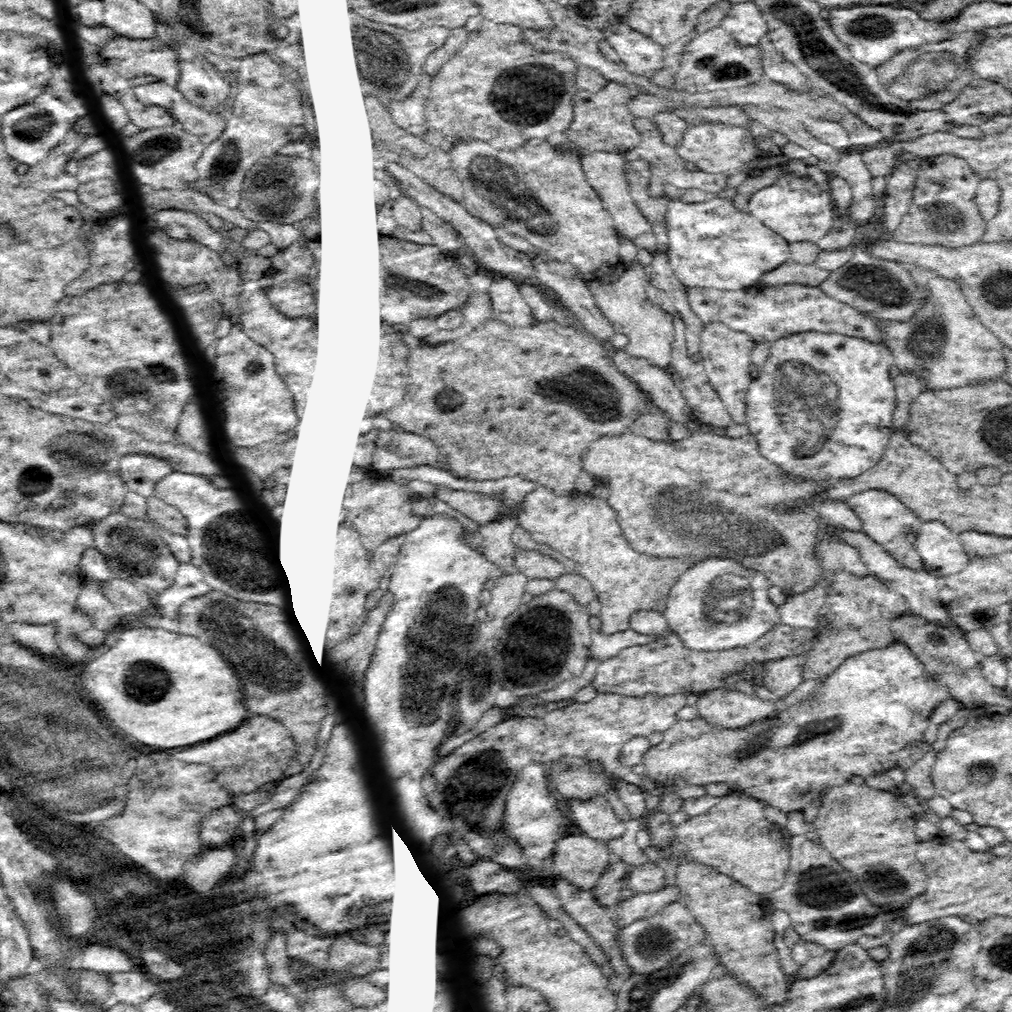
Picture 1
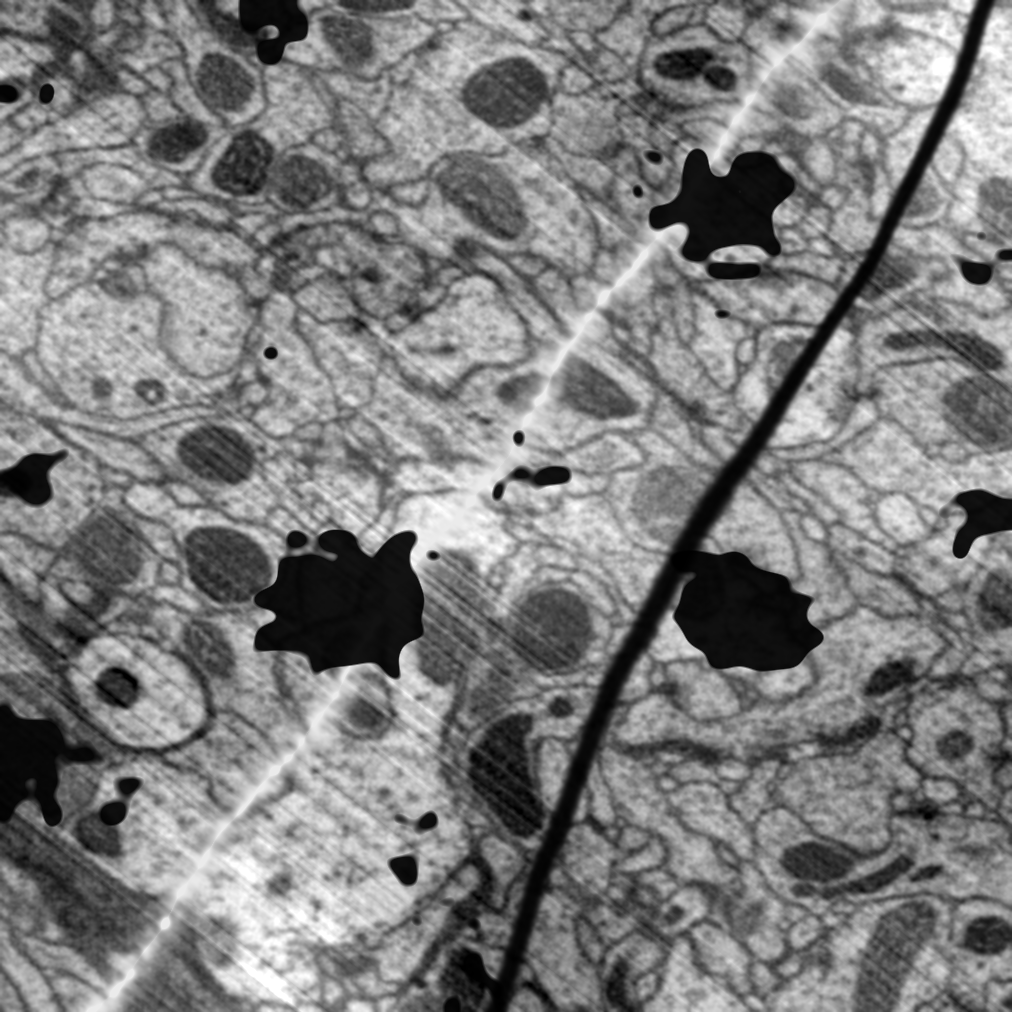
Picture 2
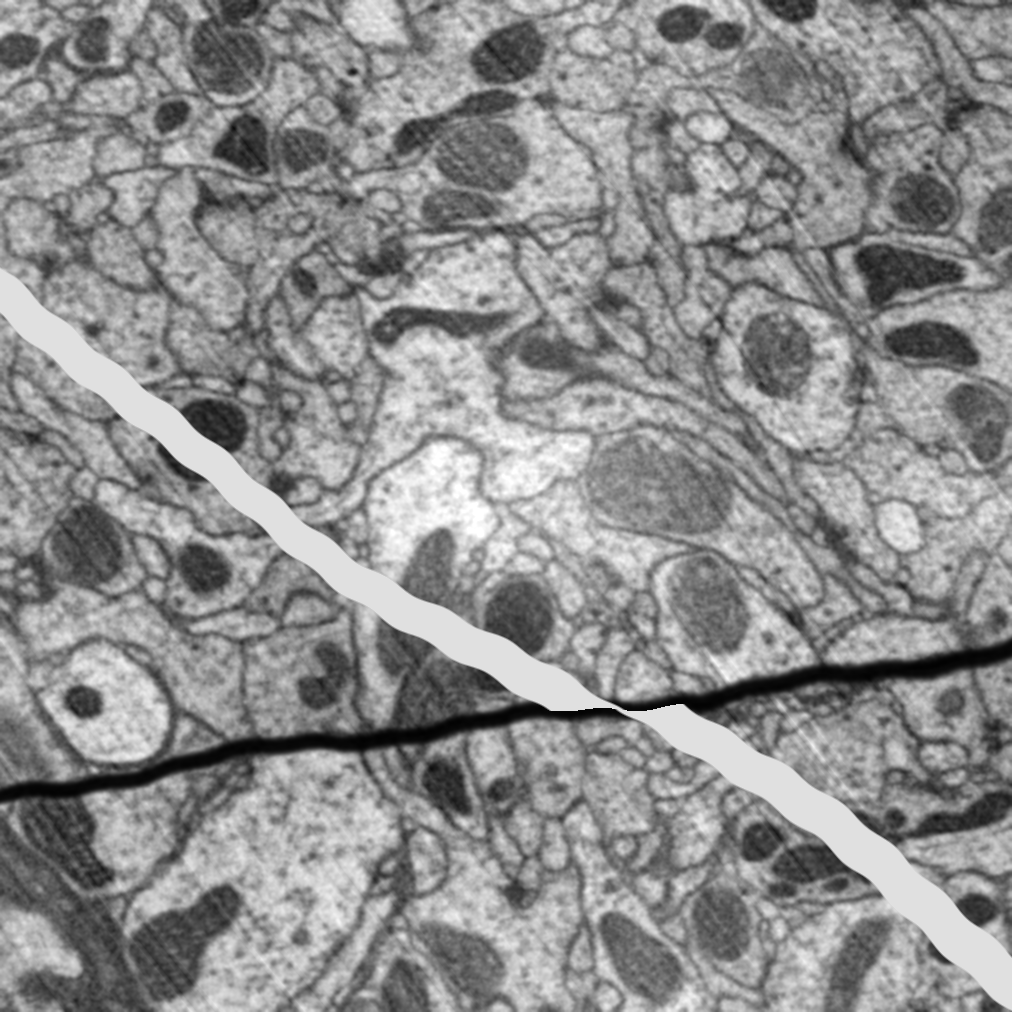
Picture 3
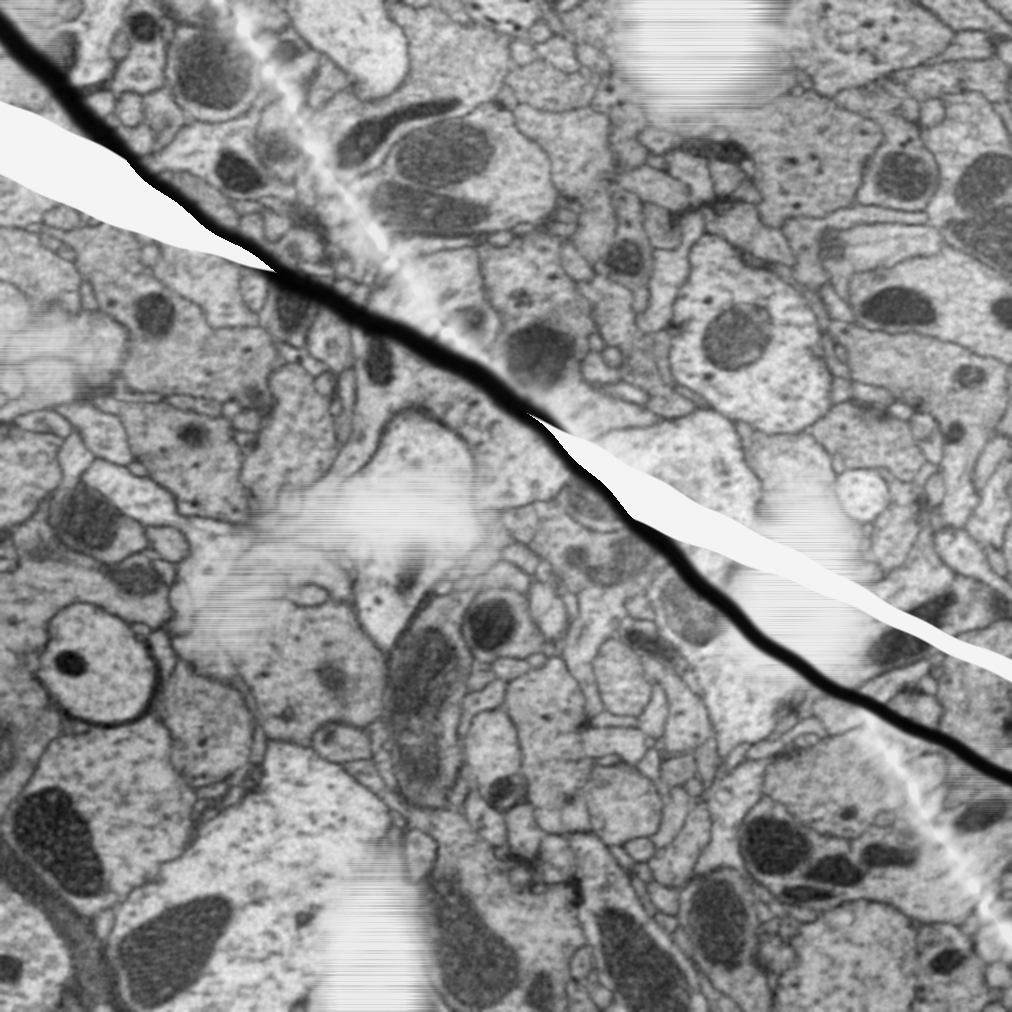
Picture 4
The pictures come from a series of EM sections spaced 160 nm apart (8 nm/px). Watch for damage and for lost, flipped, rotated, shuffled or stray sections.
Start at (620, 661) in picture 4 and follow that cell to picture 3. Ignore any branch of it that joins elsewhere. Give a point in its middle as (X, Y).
(642, 690)

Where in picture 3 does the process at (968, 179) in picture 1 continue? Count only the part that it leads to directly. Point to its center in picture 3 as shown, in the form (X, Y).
(913, 191)

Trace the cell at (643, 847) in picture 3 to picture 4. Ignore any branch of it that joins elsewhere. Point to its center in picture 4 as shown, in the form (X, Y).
(673, 814)

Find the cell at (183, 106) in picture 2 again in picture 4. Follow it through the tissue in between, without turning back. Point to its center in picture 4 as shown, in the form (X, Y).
(143, 69)

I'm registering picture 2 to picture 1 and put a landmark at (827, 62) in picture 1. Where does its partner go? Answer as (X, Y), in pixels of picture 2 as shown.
(830, 59)

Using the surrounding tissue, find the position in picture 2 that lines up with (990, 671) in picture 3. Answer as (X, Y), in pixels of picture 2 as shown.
(983, 694)

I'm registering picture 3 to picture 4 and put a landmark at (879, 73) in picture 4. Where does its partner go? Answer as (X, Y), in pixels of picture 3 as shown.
(893, 85)

